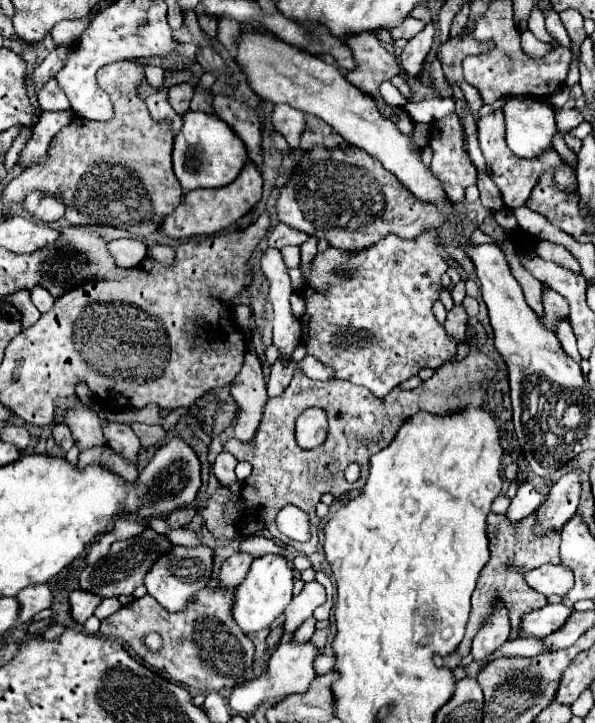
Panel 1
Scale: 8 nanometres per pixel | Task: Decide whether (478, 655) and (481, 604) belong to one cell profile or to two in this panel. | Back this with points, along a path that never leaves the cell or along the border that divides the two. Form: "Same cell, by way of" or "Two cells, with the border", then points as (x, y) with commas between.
Two cells, with the border (471, 653), (471, 645), (479, 629), (482, 629), (487, 619), (491, 617), (495, 605), (499, 602), (501, 603)

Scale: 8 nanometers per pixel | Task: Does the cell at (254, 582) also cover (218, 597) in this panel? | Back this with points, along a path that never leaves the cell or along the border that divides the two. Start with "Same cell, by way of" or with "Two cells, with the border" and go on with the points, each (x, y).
Two cells, with the border (235, 587), (235, 600), (234, 605), (231, 609), (231, 615), (234, 617), (235, 623), (247, 635), (251, 636)

